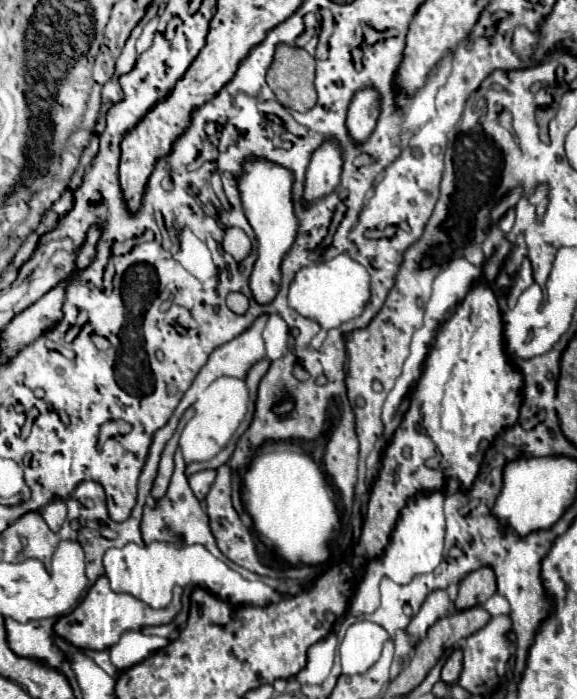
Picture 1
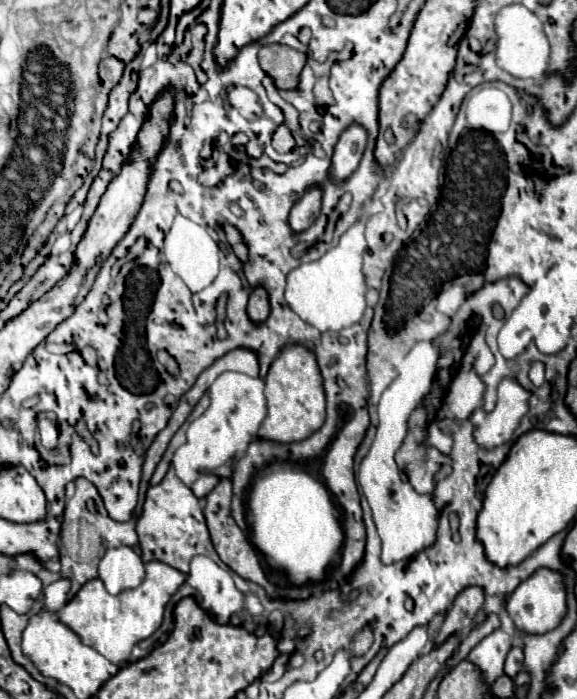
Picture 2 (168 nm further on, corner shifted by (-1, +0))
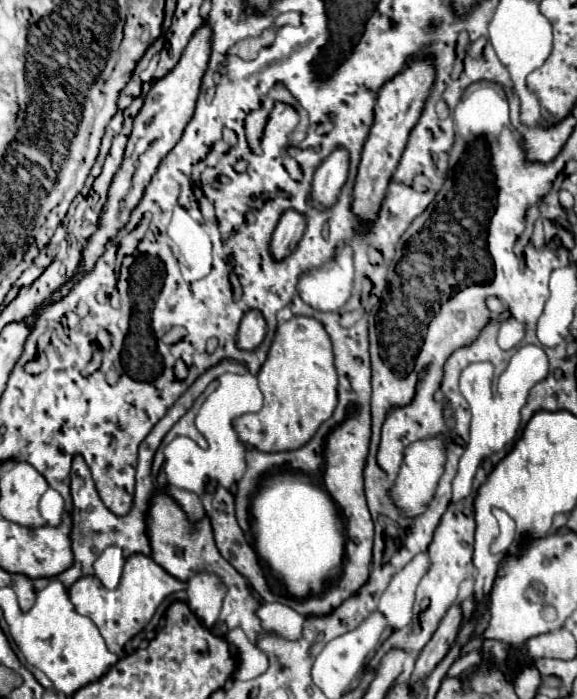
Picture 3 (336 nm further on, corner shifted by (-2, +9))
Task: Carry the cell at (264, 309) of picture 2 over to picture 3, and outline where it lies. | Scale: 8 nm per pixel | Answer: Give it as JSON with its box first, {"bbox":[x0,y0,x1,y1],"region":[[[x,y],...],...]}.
{"bbox":[237,309,265,349],"region":[[[257,309],[247,311],[239,325],[239,335],[237,335],[239,347],[255,349],[263,341],[263,337],[265,337],[265,319],[263,319],[261,311],[257,311]]]}

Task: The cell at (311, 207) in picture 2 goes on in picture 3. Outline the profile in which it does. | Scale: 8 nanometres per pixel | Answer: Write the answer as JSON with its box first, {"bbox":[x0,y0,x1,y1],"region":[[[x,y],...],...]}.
{"bbox":[271,209,305,259],"region":[[[293,209],[285,211],[271,239],[271,253],[275,255],[275,259],[285,259],[287,255],[291,255],[291,251],[295,251],[297,243],[301,241],[303,231],[305,231],[305,215]]]}

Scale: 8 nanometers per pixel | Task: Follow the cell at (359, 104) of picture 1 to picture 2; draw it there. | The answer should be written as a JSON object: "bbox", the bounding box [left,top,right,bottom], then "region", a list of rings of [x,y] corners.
{"bbox":[330,126,366,184],"region":[[[350,126],[342,132],[338,144],[334,146],[334,156],[330,164],[330,178],[336,184],[342,184],[360,164],[362,152],[366,146],[366,130],[362,126]]]}

